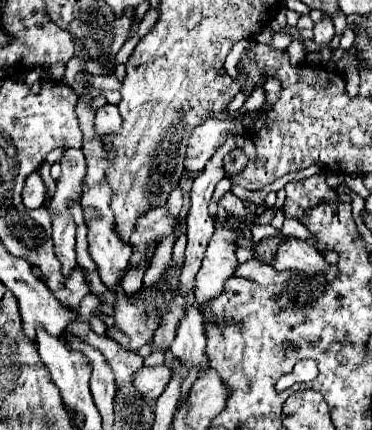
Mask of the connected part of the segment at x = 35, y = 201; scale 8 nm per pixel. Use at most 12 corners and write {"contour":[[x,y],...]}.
{"contour":[[41,174],[27,178],[23,204],[39,208],[45,202]]}

